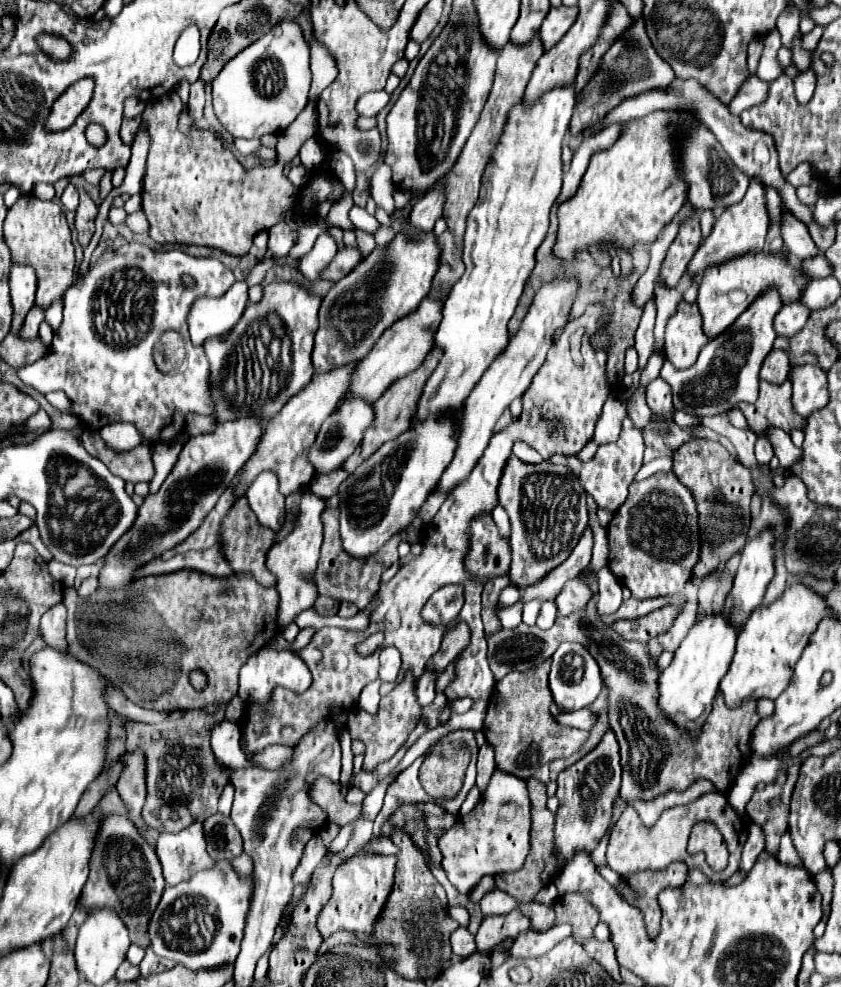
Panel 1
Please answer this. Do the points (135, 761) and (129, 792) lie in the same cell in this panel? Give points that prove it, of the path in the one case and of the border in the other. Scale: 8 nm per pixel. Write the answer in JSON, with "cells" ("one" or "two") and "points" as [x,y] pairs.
{"cells":"one","points":[[135,777]]}

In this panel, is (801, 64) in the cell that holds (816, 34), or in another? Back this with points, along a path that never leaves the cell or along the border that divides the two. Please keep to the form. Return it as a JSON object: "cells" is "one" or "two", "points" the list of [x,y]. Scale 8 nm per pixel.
{"cells":"two","points":[[803,35],[801,37],[801,45],[804,47],[804,50],[814,50]]}

